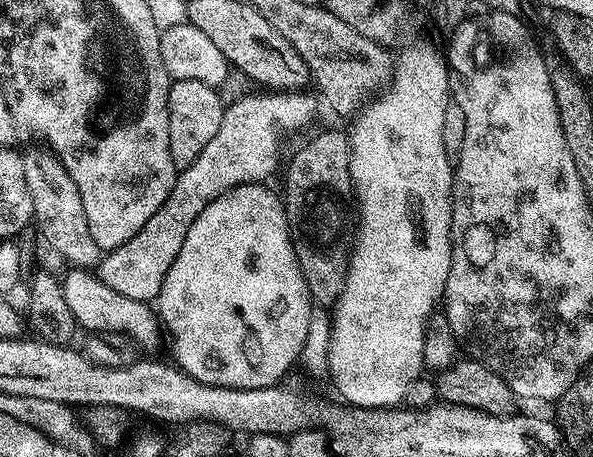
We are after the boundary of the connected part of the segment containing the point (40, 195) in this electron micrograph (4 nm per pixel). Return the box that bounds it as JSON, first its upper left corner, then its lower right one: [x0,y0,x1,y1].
[22,146,101,269]

